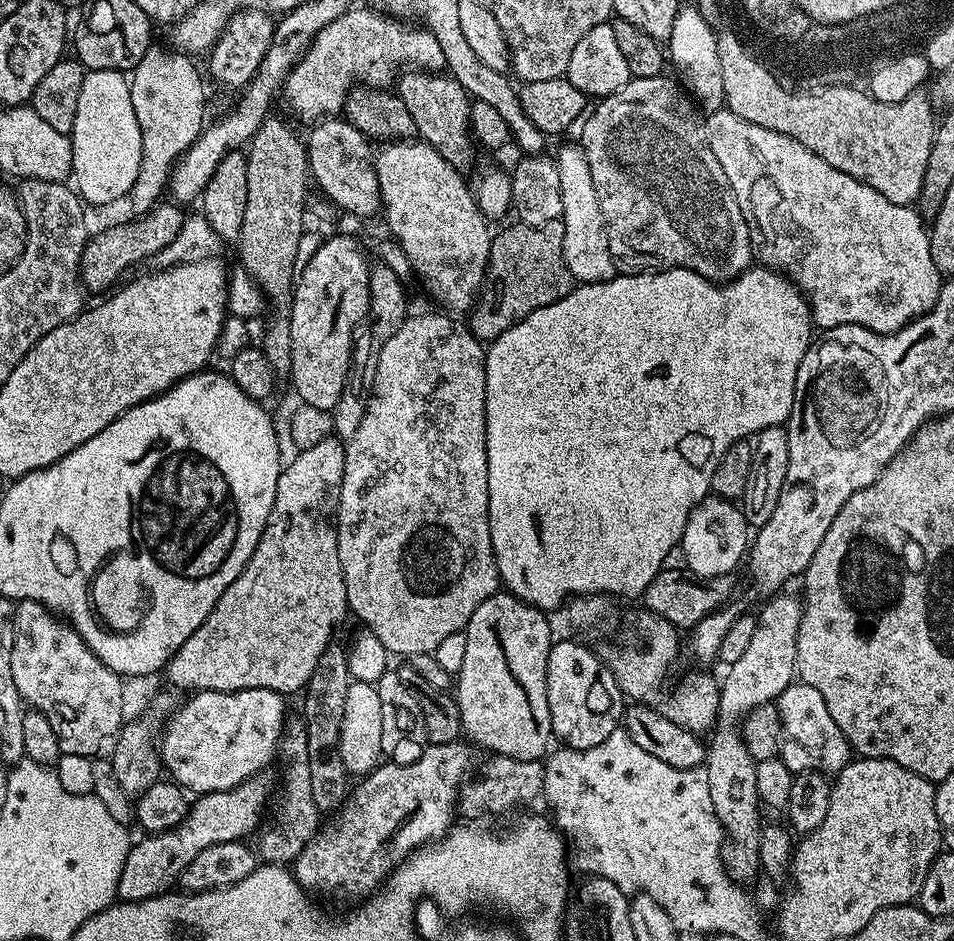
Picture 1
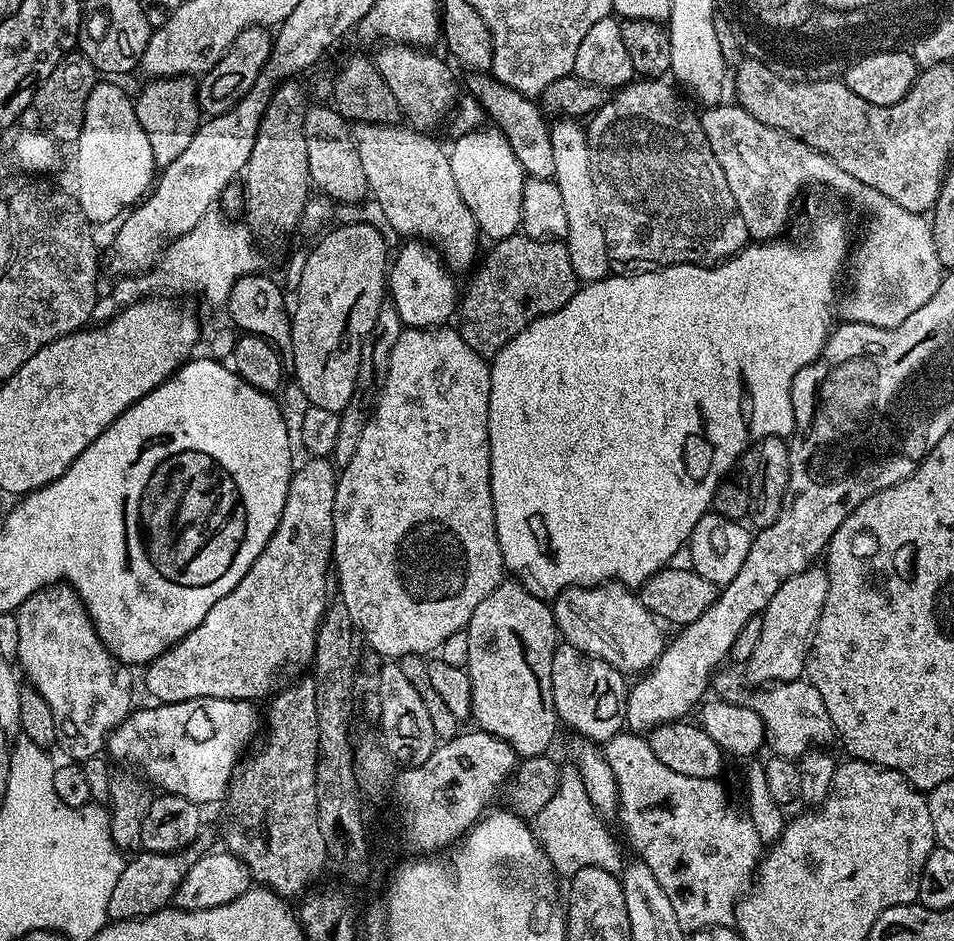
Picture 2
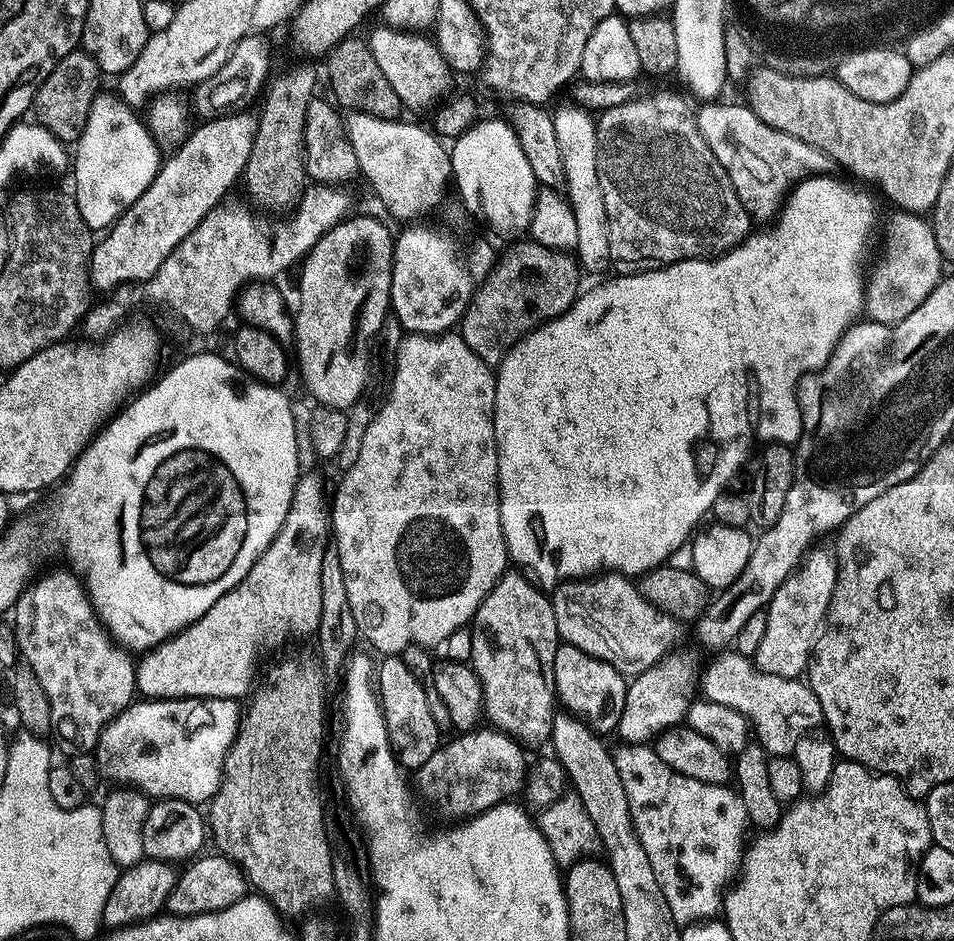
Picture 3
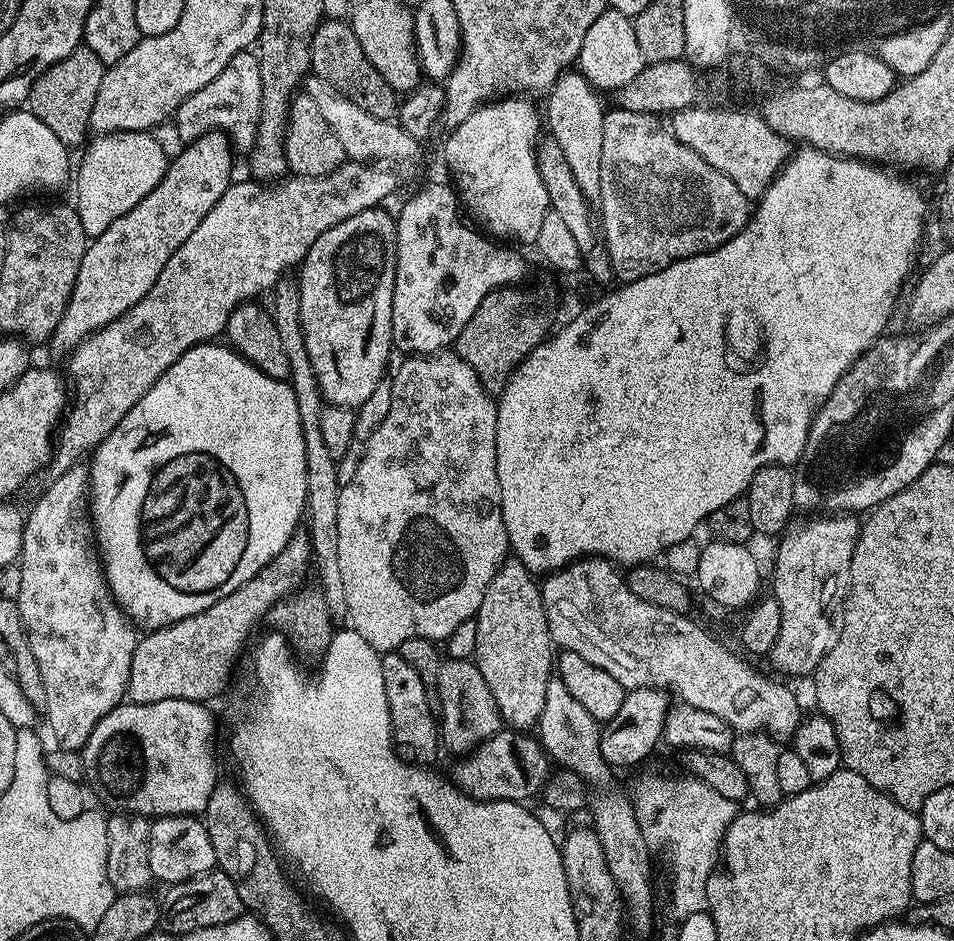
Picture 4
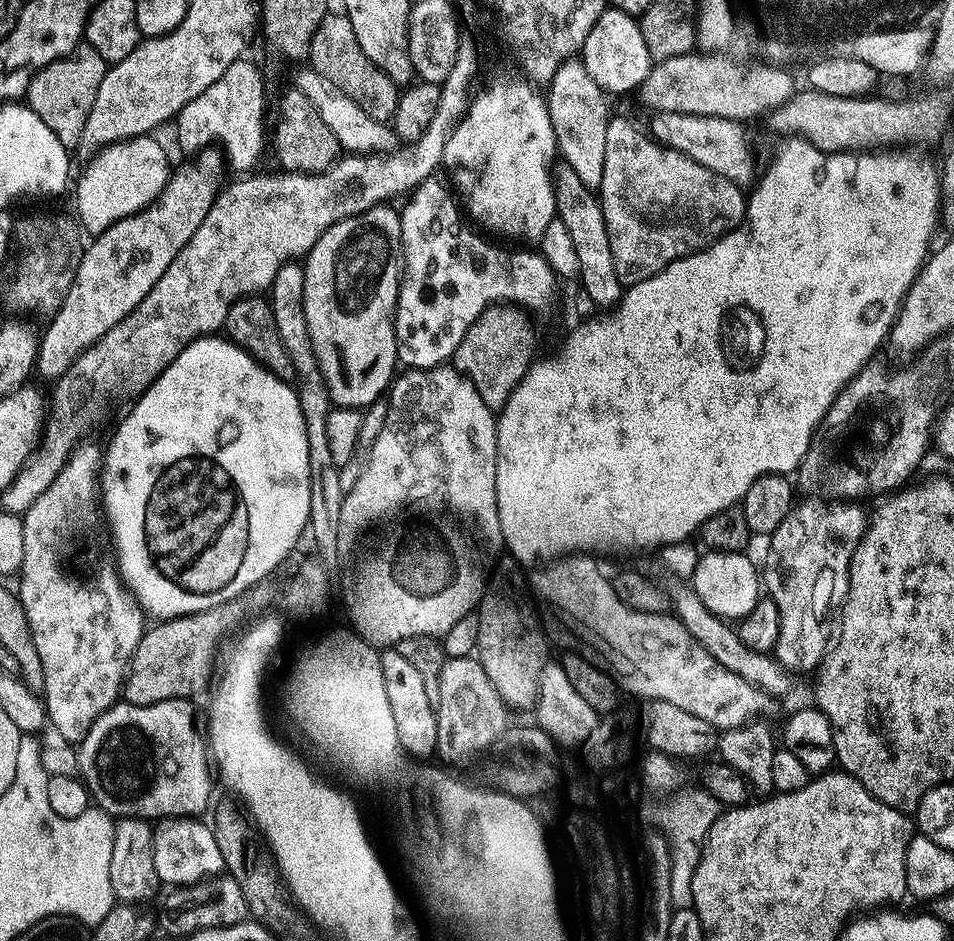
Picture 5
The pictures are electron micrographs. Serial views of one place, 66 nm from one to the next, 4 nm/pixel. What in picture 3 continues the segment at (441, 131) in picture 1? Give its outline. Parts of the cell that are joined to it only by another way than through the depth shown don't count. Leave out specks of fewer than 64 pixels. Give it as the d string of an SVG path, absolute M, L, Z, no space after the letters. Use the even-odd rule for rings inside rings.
M381 26L366 36L368 49L374 54L374 62L382 69L386 82L398 94L401 105L408 108L424 108L442 95L448 88L450 69L435 43L424 34L412 30Z

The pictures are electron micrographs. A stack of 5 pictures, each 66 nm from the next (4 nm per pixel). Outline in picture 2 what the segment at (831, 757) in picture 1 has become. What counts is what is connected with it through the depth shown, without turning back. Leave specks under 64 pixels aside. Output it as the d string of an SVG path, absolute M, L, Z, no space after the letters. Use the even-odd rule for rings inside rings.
M725 667L717 671L712 678L712 688L721 699L732 703L742 703L745 707L754 709L762 718L767 747L777 756L798 758L806 751L817 746L826 746L835 737L835 728L826 713L822 696L814 686L801 678L799 680L779 681L772 685L760 686L752 693L744 691L742 674Z

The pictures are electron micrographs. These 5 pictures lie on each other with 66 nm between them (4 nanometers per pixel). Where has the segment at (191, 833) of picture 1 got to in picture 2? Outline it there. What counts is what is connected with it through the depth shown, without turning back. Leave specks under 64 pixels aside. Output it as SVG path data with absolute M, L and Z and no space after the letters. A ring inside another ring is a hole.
M189 846L174 853L140 850L136 854L133 860L129 859L125 863L122 874L118 874L114 894L110 894L109 921L149 916L160 908L169 907L172 895L176 893L178 882L182 882L186 870L190 870L190 866L201 856L202 852L201 849L196 849L196 846Z

